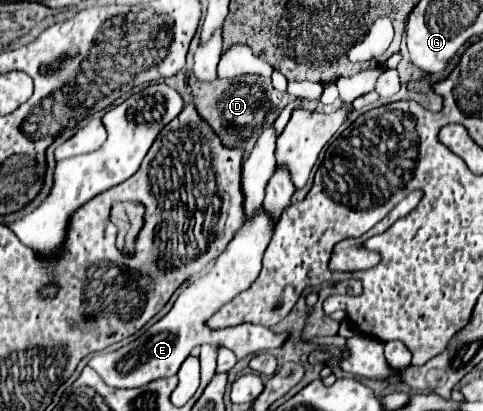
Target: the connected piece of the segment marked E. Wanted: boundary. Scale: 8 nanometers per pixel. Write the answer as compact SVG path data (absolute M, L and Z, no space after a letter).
M265 210L257 212L233 236L233 240L227 244L223 254L215 260L215 266L211 268L211 272L187 282L187 286L181 290L179 298L175 300L175 304L167 316L163 316L143 336L129 342L127 346L115 350L115 352L109 352L109 354L93 356L89 360L89 366L103 378L105 384L109 384L113 388L137 388L137 386L145 386L157 378L169 378L169 376L177 374L179 366L189 356L193 346L201 346L205 342L227 346L229 350L235 352L237 360L241 360L249 354L263 352L263 350L279 348L289 338L287 332L277 334L265 326L255 326L255 324L239 324L239 326L223 328L223 330L209 330L205 326L205 320L211 314L215 314L217 308L227 304L231 298L235 298L239 292L247 290L255 282L255 278L259 276L259 270L261 270L263 252L271 242L273 230L275 230L275 220Z

